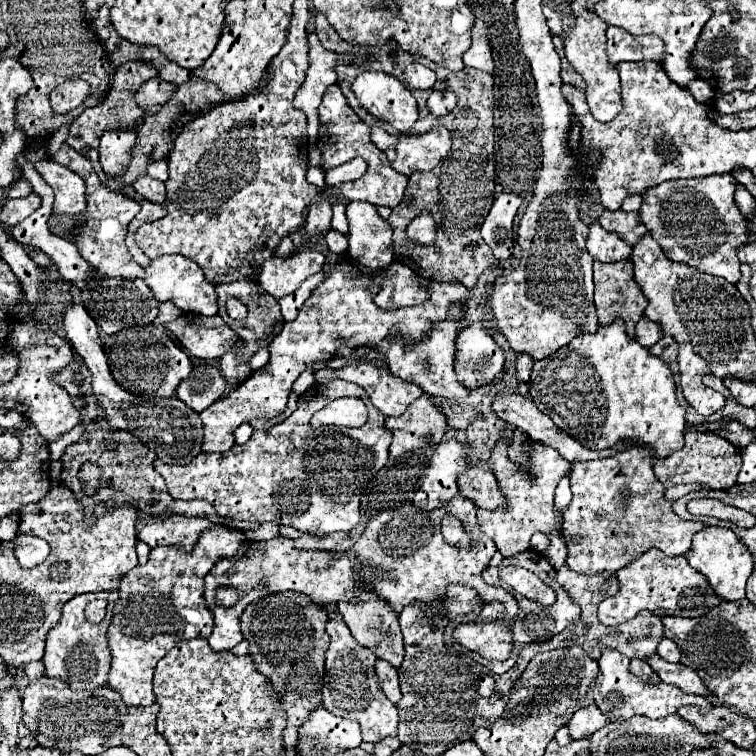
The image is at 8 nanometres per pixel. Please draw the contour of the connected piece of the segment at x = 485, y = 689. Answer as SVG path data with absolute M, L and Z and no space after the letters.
M484 676L476 682L476 692L480 696L492 696L494 694L494 678L492 676Z

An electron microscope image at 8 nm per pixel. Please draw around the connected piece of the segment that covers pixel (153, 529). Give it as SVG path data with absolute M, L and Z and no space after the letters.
M170 514L170 516L162 516L162 518L156 518L152 522L148 522L138 538L142 542L146 542L150 548L156 548L156 546L178 546L182 550L190 550L202 530L206 530L210 524L208 518L186 518L186 516L178 516L178 514Z

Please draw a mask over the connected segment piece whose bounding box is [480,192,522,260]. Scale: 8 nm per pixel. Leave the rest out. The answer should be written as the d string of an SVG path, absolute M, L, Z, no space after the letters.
M500 194L492 208L490 214L486 216L480 232L484 242L490 246L492 254L498 260L506 260L512 254L514 242L512 242L512 220L522 204L522 198L518 194Z

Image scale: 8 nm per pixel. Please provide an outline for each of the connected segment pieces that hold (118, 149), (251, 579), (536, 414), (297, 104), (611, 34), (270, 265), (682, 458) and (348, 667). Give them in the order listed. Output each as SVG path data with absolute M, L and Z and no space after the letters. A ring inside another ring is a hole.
M108 130L100 138L100 166L108 176L122 176L136 146L134 130Z
M456 496L448 506L422 512L412 504L402 506L400 510L378 512L356 540L356 544L346 552L322 552L322 550L296 550L292 540L274 538L266 542L242 542L240 550L234 558L220 560L206 576L206 604L214 614L214 628L208 638L212 650L232 650L242 642L240 632L240 614L250 600L266 596L270 592L296 590L306 596L312 596L314 604L328 606L338 604L346 598L346 592L364 588L374 590L382 596L396 612L402 612L406 604L412 600L422 600L428 606L436 602L440 594L444 594L448 584L464 584L472 586L484 602L498 600L502 604L504 594L502 588L490 586L482 580L482 570L488 566L490 558L496 552L494 542L480 532L474 502ZM444 512L454 514L463 522L465 530L470 533L473 545L470 548L456 548L444 542L440 532L440 522ZM222 586L234 586L234 590L246 590L234 606L218 606L216 590Z
M510 392L510 394L506 394L506 396L498 396L498 398L494 400L494 412L496 412L500 418L504 418L510 426L514 426L514 428L526 432L534 442L542 442L542 444L552 446L554 450L558 450L558 454L562 454L562 458L568 460L568 462L582 462L582 460L596 460L596 458L602 458L602 456L614 456L614 454L618 454L618 452L622 452L622 450L626 450L626 448L632 446L630 442L618 442L618 444L616 444L614 448L610 448L610 450L602 450L602 452L588 450L588 448L584 448L582 444L578 444L574 438L570 438L564 430L558 430L558 426L554 426L554 422L552 422L546 414L542 414L542 412L534 406L532 400L526 400L522 394L512 394L512 392Z
M312 32L308 34L308 46L310 46L310 66L306 70L306 80L298 88L298 94L294 96L294 108L302 110L308 118L308 138L316 138L318 134L318 106L322 102L322 94L328 86L336 84L336 72L334 66L344 64L356 64L364 67L364 59L347 61L345 56L338 57L335 53L324 50L318 36Z
M610 26L606 36L606 51L611 64L642 60L664 62L664 42L658 36L632 36L616 26Z
M302 250L288 258L274 256L264 262L258 282L270 296L280 300L296 292L308 276L320 272L324 260L324 254L318 250Z
M688 430L684 448L680 448L678 452L670 454L664 460L654 460L654 474L656 474L658 482L662 482L666 488L676 486L676 484L700 484L700 486L708 486L708 488L730 488L732 484L736 484L740 466L742 466L740 452L728 440L720 438L718 434Z
M330 618L326 622L326 632L330 636L330 646L326 650L322 706L330 710L334 716L356 720L362 728L364 742L376 744L386 736L396 736L398 710L380 690L376 672L374 672L374 662L376 662L374 652L368 648L362 648L340 618Z

